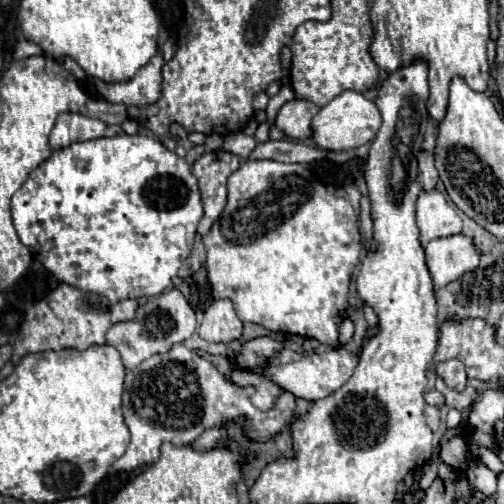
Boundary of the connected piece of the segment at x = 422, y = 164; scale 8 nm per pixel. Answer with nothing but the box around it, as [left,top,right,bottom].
[417,150,439,190]

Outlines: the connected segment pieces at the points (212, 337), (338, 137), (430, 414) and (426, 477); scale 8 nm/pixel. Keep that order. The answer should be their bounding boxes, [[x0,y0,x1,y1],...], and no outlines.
[[199,300,243,342],[311,90,381,150],[425,406,439,432],[421,460,437,490]]

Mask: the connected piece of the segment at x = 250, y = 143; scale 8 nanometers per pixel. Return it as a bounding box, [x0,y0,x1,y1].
[223,132,255,160]

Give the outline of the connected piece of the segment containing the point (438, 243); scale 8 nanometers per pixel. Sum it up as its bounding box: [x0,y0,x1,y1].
[425,234,479,290]

